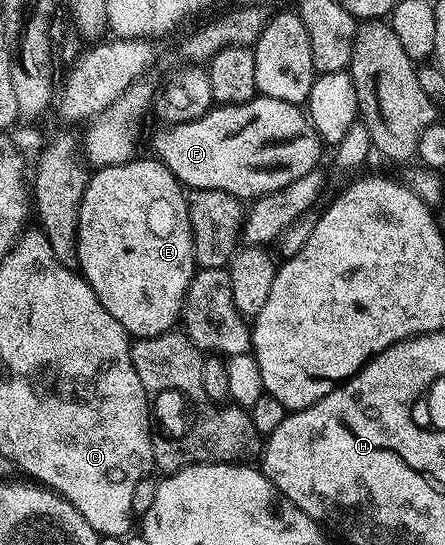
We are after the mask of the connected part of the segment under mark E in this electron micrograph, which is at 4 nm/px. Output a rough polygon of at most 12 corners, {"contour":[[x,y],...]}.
{"contour":[[102,167],[77,262],[130,336],[174,330],[195,274],[186,192]]}

